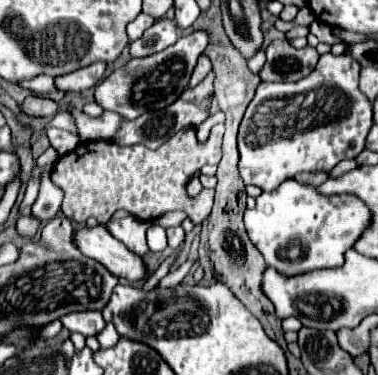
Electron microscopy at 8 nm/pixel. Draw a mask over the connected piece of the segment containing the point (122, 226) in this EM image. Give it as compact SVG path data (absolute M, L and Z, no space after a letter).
M127 216L123 220L111 220L109 222L109 232L121 240L131 252L135 252L137 256L143 256L149 248L145 242L145 232L151 226L151 222L145 220L137 220L135 216Z

